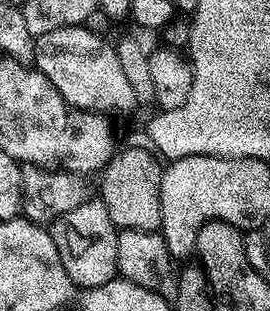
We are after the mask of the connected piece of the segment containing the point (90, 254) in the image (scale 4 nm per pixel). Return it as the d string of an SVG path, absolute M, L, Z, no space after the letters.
M100 198L83 201L75 210L63 214L51 225L53 241L59 250L63 270L73 280L78 289L92 290L103 286L118 275L117 234L119 229L111 222L107 206Z

